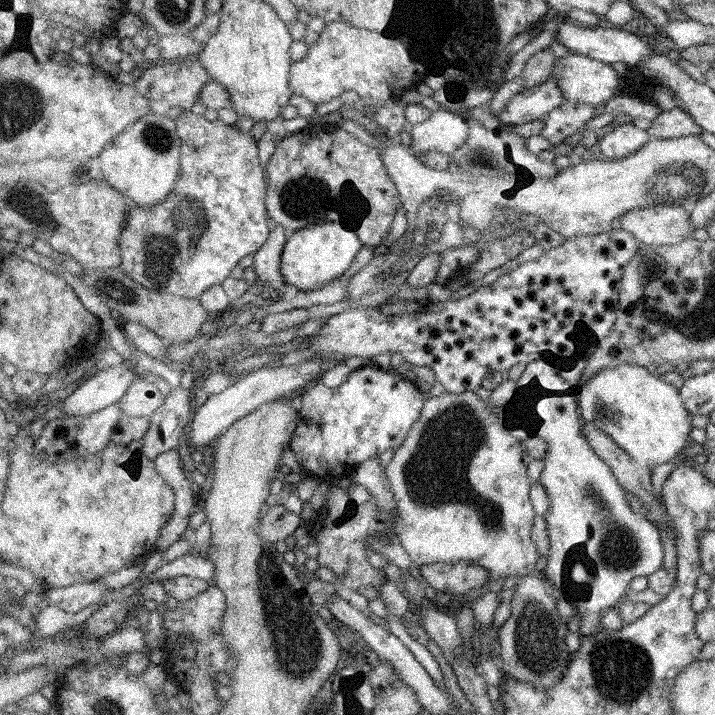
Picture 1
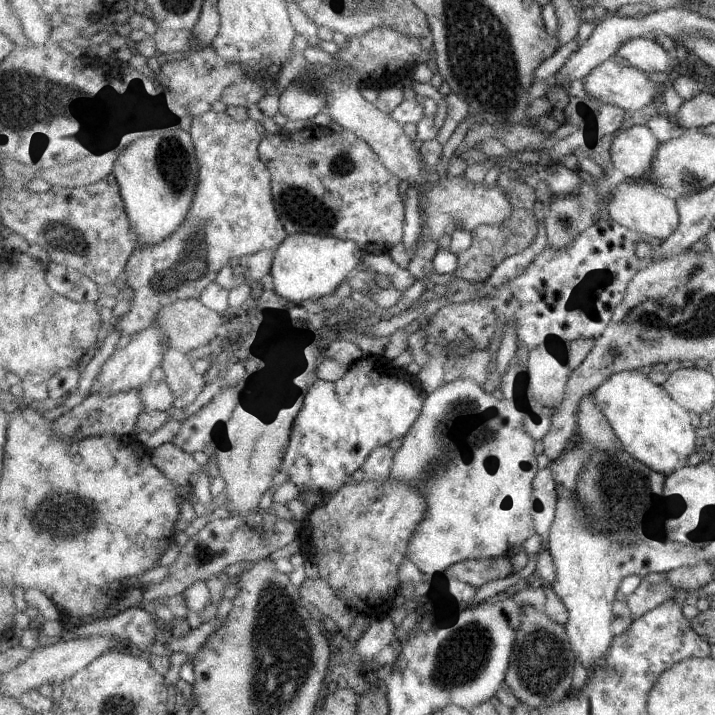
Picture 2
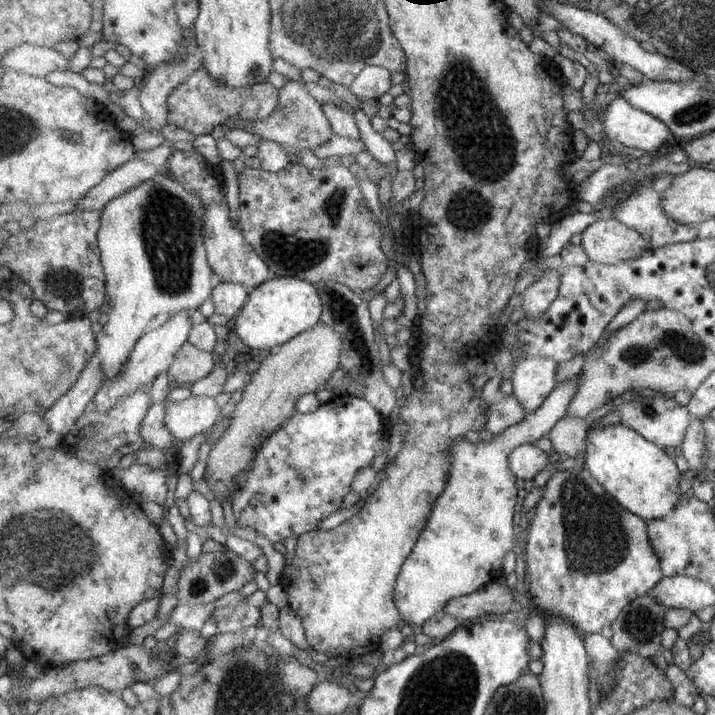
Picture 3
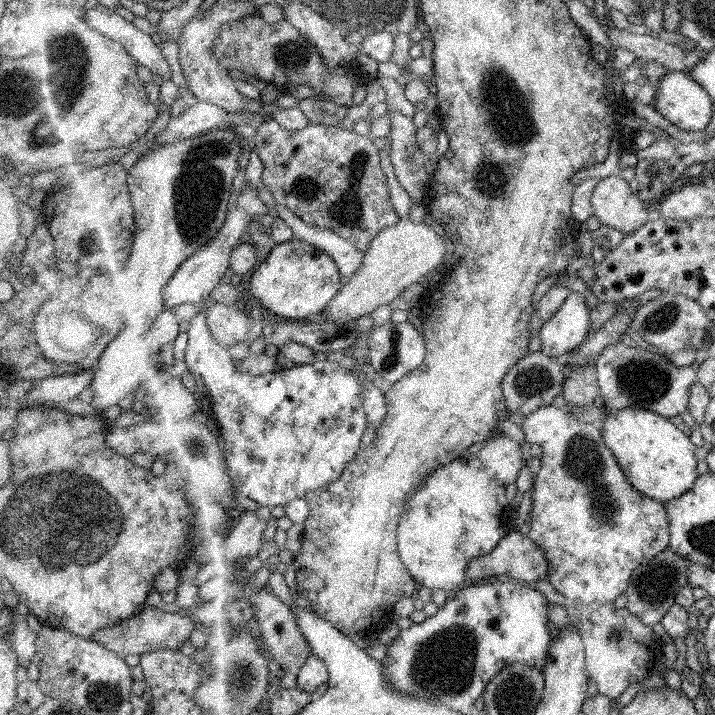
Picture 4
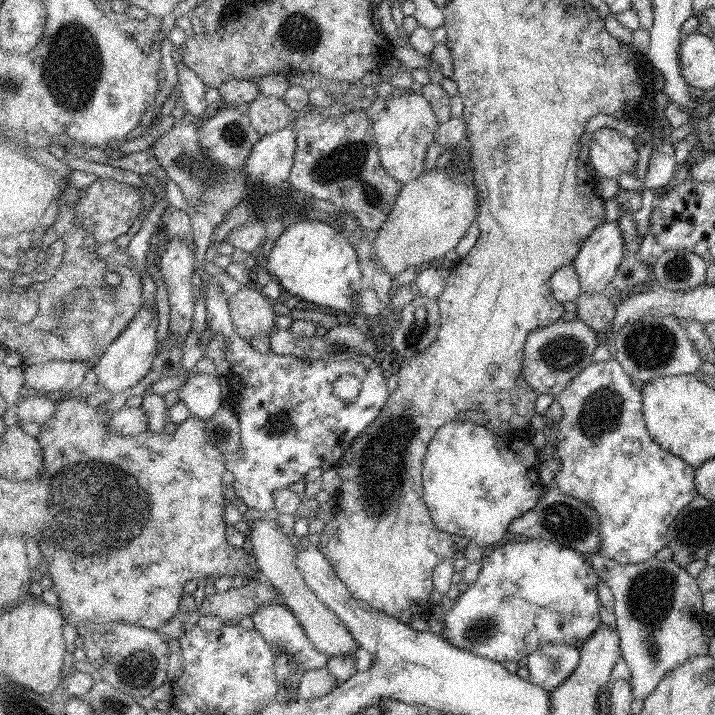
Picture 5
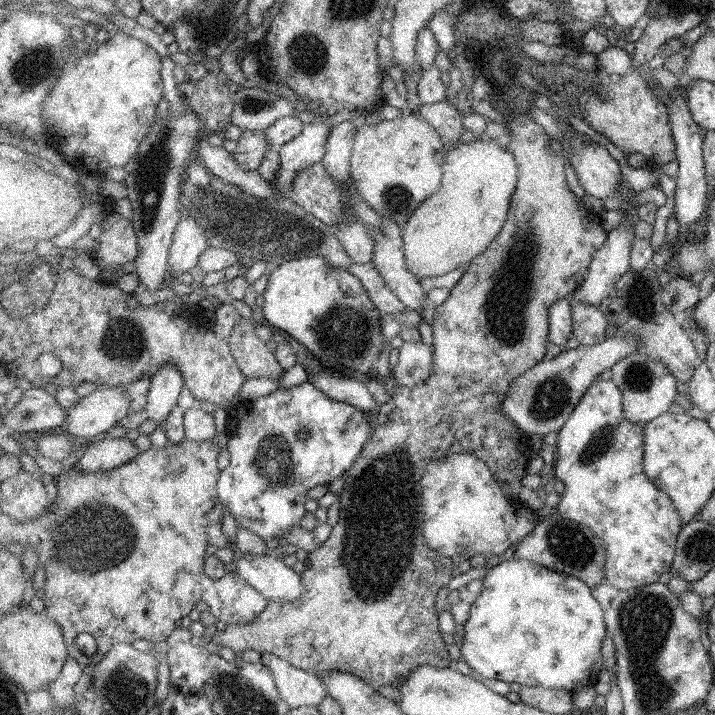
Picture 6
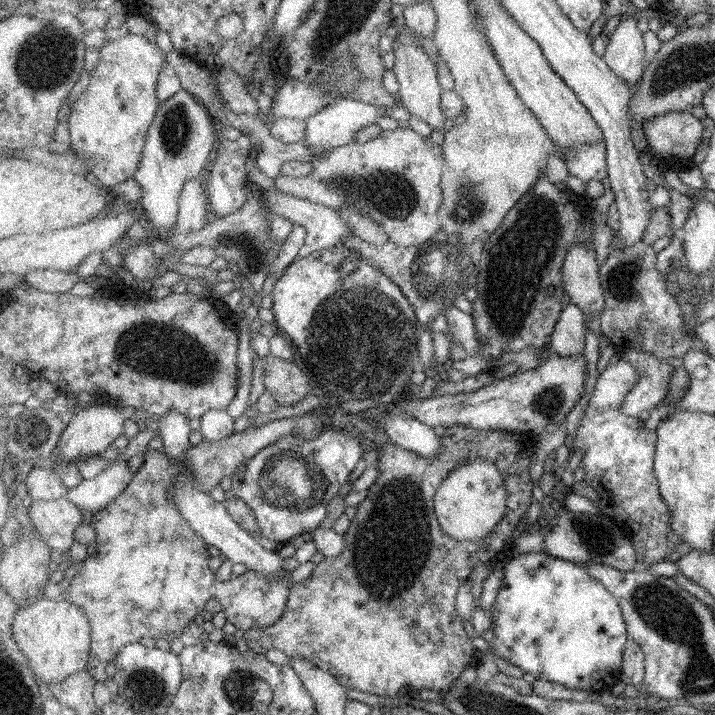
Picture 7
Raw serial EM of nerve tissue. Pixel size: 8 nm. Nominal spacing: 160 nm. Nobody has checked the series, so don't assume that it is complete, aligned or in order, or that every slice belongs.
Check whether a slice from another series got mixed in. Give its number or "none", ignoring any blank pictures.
none

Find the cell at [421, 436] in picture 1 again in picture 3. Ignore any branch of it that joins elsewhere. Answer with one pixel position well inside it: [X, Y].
[472, 529]

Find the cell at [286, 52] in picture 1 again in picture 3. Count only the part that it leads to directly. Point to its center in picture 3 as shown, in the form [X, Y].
[234, 29]

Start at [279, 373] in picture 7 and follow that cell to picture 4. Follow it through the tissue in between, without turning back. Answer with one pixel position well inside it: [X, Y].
[230, 327]

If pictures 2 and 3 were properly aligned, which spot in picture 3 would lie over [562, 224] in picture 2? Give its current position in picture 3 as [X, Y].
[539, 262]

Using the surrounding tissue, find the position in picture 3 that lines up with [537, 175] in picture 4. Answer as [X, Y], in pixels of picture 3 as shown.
[516, 206]

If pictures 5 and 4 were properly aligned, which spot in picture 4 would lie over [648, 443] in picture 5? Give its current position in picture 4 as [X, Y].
[624, 485]

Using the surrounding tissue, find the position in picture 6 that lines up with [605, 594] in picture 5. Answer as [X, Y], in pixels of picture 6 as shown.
[596, 624]

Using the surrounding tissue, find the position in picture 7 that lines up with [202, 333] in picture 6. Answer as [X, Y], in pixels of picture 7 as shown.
[209, 334]

